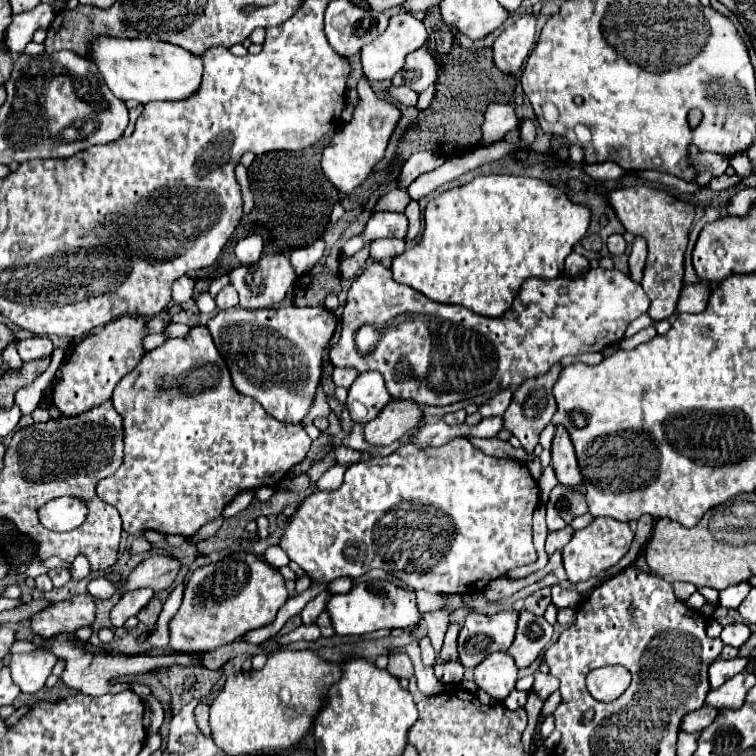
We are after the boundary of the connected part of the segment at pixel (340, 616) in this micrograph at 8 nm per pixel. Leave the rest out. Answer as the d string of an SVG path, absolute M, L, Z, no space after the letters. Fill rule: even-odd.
M388 580L358 582L346 594L332 594L326 610L330 612L336 634L340 634L340 636L346 636L346 634L362 636L362 634L370 634L376 630L390 630L390 628L412 630L418 626L418 622L422 618L418 604L416 604L414 590L400 588Z

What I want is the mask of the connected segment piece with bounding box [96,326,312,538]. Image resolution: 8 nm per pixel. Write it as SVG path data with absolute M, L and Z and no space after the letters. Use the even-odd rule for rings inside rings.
M194 326L190 328L190 332L182 338L168 338L162 346L150 350L144 354L144 358L138 362L138 366L134 368L134 372L128 372L114 388L114 396L112 396L112 404L116 408L116 412L122 416L122 424L124 424L124 462L122 466L116 470L116 474L108 476L106 480L102 480L96 488L98 496L112 504L114 508L118 508L122 522L124 522L124 532L128 534L142 534L144 530L156 530L162 534L178 534L184 538L194 536L204 524L212 522L214 518L220 516L222 508L240 492L244 490L256 490L260 486L276 486L292 466L300 464L308 450L310 450L310 436L304 432L304 428L300 424L290 424L290 422L280 422L274 416L268 416L266 410L250 396L240 394L234 384L232 384L232 376L230 370L226 366L226 362L222 360L220 352L216 350L212 336L208 332L206 326Z

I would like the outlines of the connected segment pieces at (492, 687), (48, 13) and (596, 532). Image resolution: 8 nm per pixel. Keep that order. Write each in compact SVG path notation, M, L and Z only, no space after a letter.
M494 652L474 668L474 682L478 688L500 702L514 690L516 680L518 668L506 652Z
M38 4L34 10L14 14L6 32L6 46L12 54L22 54L36 30L48 30L56 12L50 4Z
M592 518L592 522L582 528L576 530L572 540L564 546L562 556L564 556L564 568L568 572L568 580L572 584L584 582L588 578L594 578L602 572L606 572L610 566L614 566L630 548L634 538L634 532L630 530L630 526L626 522L618 522L612 518Z

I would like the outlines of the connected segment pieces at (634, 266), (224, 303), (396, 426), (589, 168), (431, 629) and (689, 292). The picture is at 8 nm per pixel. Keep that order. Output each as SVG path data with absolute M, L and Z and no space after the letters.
M636 238L632 244L632 252L628 258L628 266L630 266L630 278L634 282L642 280L642 272L644 272L644 262L646 262L646 242L642 238Z
M232 284L224 286L224 288L218 292L218 296L216 296L216 306L218 306L218 310L228 310L228 308L238 306L238 292L234 290Z
M392 400L380 416L364 426L364 440L374 446L390 446L420 420L422 408L418 408L418 404L410 404L410 400Z
M602 162L602 164L584 164L584 172L592 176L594 180L616 180L626 174L618 164L614 162Z
M452 594L448 596L448 604L442 608L442 610L436 610L432 614L424 614L424 622L428 626L428 636L432 640L432 646L436 650L436 662L440 662L440 648L442 648L442 638L444 638L444 632L448 628L448 614L454 610L454 608L460 608L460 594Z
M692 284L692 286L684 286L682 288L682 296L678 300L678 308L676 312L692 312L698 314L706 308L706 302L710 298L710 290L702 284Z

